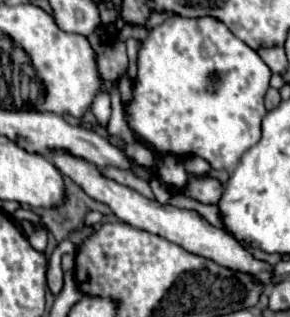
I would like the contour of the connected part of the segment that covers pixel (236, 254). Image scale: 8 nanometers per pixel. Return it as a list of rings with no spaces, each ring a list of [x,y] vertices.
[[[53,149],[49,153],[49,159],[53,161],[53,165],[63,175],[67,175],[69,179],[73,179],[91,199],[109,205],[109,209],[117,215],[117,219],[121,219],[121,221],[125,221],[125,223],[129,223],[129,225],[133,225],[137,229],[149,231],[153,235],[161,235],[161,237],[169,239],[171,243],[181,245],[189,253],[213,259],[217,265],[223,265],[227,269],[241,271],[241,273],[251,273],[253,277],[257,277],[263,283],[273,283],[271,265],[255,259],[231,235],[227,235],[221,229],[215,229],[203,217],[199,217],[195,211],[185,211],[185,209],[177,209],[177,207],[171,207],[171,205],[161,205],[159,201],[149,201],[141,193],[137,193],[137,191],[133,191],[133,189],[129,189],[125,185],[119,185],[117,181],[105,177],[103,171],[99,171],[97,165],[93,165],[93,163],[81,159],[81,157],[75,157],[69,151],[65,151],[65,149]]]

